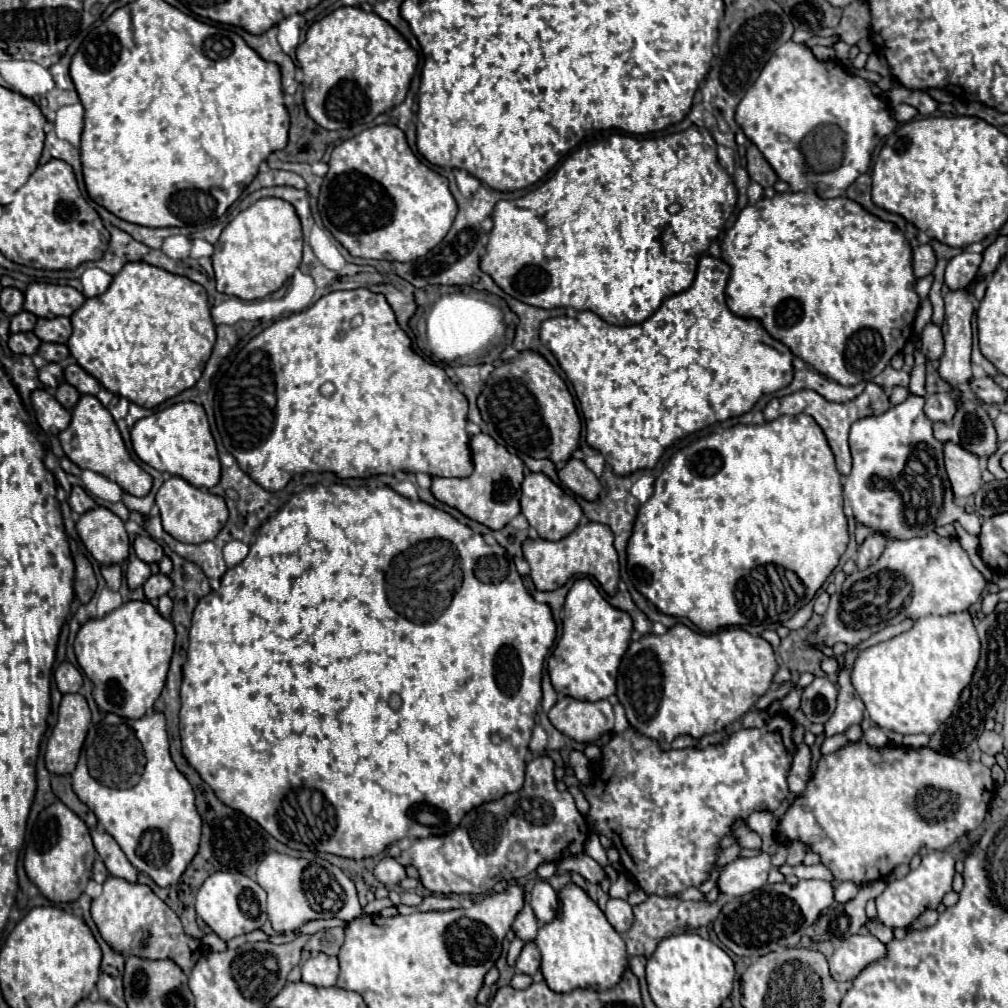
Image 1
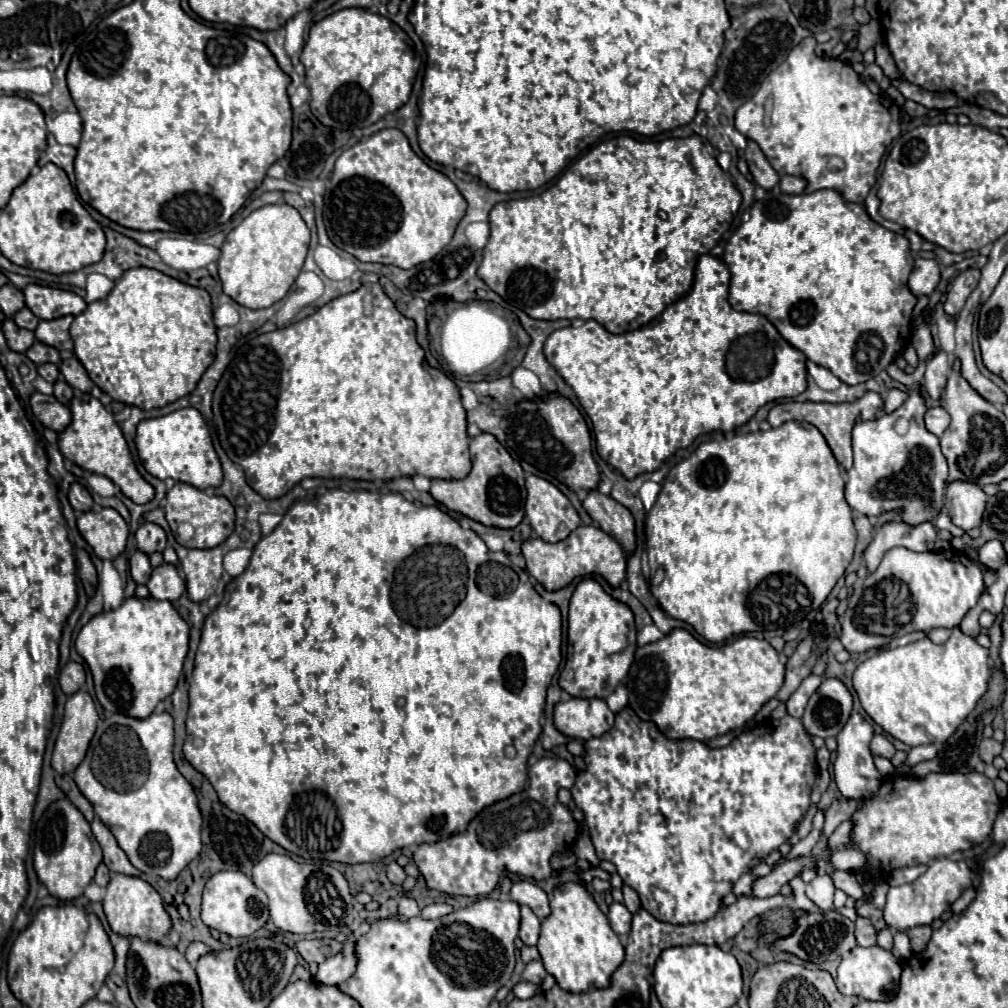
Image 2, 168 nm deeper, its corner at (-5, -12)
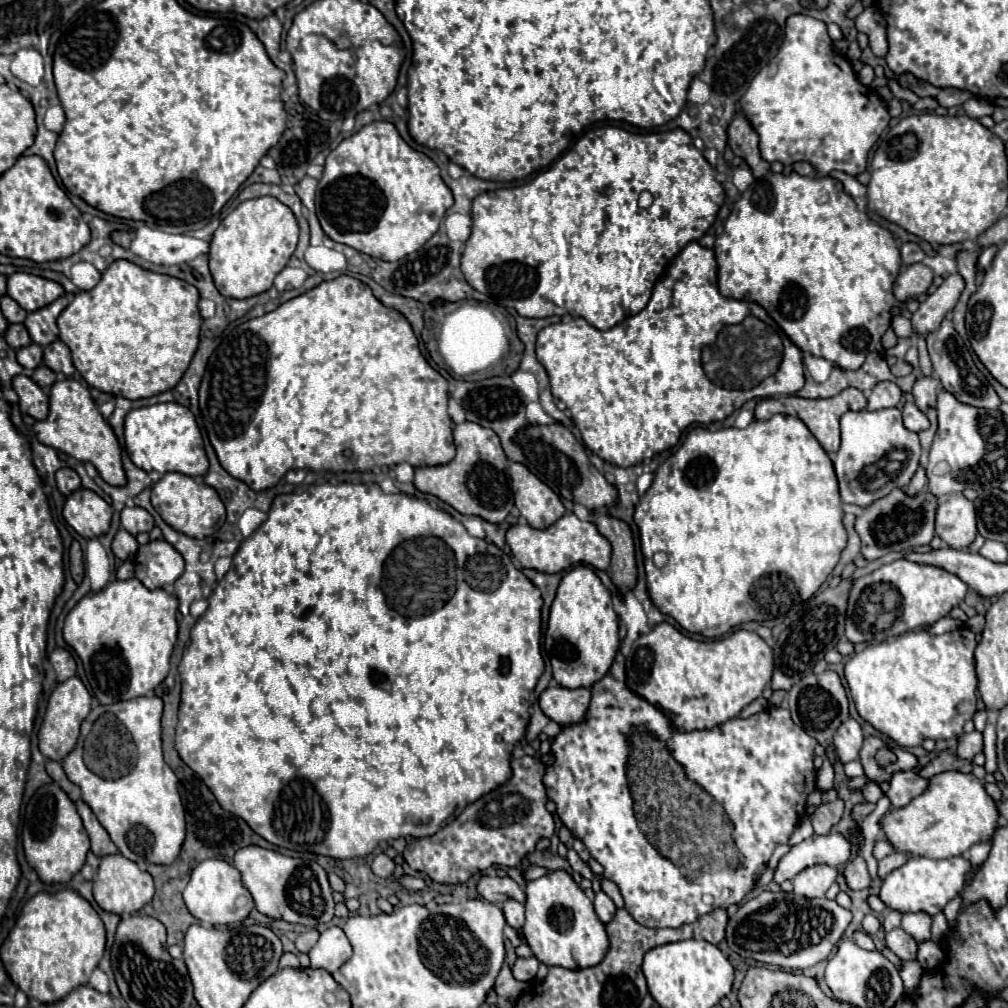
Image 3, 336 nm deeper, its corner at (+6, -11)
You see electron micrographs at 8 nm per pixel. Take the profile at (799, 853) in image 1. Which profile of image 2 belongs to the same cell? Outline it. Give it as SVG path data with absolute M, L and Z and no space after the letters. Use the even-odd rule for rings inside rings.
M844 820L844 822L834 830L834 834L828 838L830 846L832 846L832 848L838 848L840 844L850 842L850 838L852 838L852 828L854 828L852 820Z

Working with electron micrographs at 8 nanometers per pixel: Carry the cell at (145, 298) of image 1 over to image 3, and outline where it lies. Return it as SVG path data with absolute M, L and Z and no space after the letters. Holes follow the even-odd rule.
M121 259L107 267L101 281L91 291L75 295L75 299L67 305L57 319L59 339L69 347L73 365L89 387L125 399L153 397L171 391L181 381L199 347L201 315L197 303L199 293L193 285Z

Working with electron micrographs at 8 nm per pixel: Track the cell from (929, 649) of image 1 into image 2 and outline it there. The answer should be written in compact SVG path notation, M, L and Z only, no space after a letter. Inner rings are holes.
M956 626L944 644L934 644L930 638L924 638L914 644L872 654L854 670L854 690L858 692L866 714L896 740L908 746L940 744L956 732L964 718L968 718L968 714L976 708L976 702L986 694L988 678L992 674L988 656L988 648L980 646L972 636L962 634Z

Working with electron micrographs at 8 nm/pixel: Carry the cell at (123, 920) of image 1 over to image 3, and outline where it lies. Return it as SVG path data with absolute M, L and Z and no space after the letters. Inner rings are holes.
M115 853L113 857L103 857L99 871L97 871L97 881L93 881L93 895L97 905L107 911L107 913L115 913L115 915L133 915L139 913L147 903L151 903L153 899L153 879L149 873L139 871L139 867L125 859L121 853Z

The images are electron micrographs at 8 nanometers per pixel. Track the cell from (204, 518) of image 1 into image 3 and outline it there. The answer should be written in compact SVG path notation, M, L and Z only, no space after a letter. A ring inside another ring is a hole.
M165 473L151 491L151 505L155 511L163 517L163 521L173 527L175 531L193 537L193 539L205 539L217 531L219 521L225 517L225 505L215 493L215 489L197 483L195 479L183 475L183 473Z

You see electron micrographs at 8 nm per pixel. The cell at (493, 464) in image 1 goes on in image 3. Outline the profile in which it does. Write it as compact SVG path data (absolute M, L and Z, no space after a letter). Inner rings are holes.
M471 421L455 425L453 435L455 435L455 447L457 447L455 459L447 465L441 465L441 467L419 467L419 469L415 469L415 481L413 481L415 487L421 493L429 493L429 495L439 497L441 501L449 503L455 511L459 511L463 515L477 515L489 523L503 523L505 517L509 515L511 507L513 507L513 491L511 491L511 477L507 475L509 459L505 457L505 453L501 449L499 437L491 429L485 429L485 427L471 423Z

